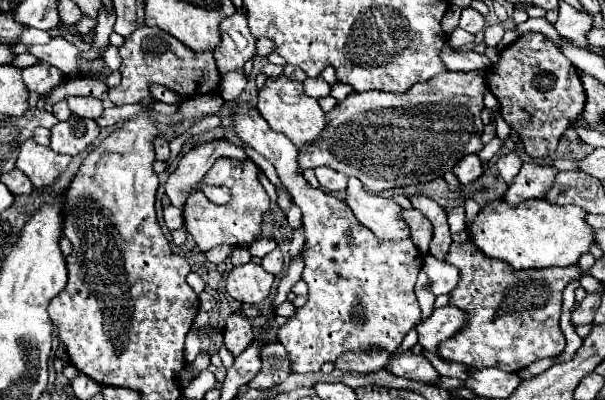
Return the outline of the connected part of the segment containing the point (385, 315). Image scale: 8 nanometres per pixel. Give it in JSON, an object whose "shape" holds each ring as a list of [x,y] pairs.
{"shape":[[[238,106],[236,116],[236,134],[250,144],[256,152],[260,152],[264,158],[268,158],[286,188],[286,192],[292,196],[292,200],[302,210],[302,222],[306,230],[306,268],[302,280],[308,284],[308,302],[296,310],[294,316],[286,320],[284,326],[278,328],[278,338],[288,348],[288,360],[292,360],[292,372],[308,374],[308,372],[320,372],[322,364],[336,362],[344,352],[370,352],[374,348],[382,348],[388,354],[396,352],[396,348],[402,344],[402,338],[408,334],[410,328],[414,328],[420,322],[420,308],[414,294],[416,276],[422,270],[424,256],[420,250],[412,244],[412,240],[400,240],[400,242],[380,242],[368,228],[364,228],[348,204],[322,188],[312,188],[308,180],[302,176],[298,168],[298,148],[284,136],[274,132],[268,122],[256,112],[252,106]]]}

